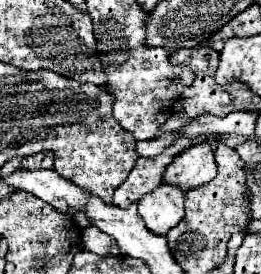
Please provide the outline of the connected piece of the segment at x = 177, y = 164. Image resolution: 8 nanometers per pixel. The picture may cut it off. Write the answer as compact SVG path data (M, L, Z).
M191 145L185 153L181 153L181 157L173 157L169 169L165 169L163 181L189 191L211 181L215 173L217 165L211 145Z

